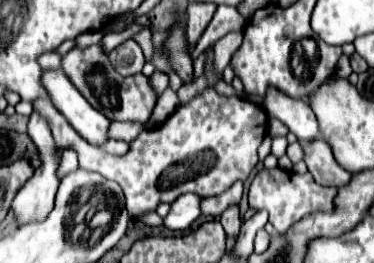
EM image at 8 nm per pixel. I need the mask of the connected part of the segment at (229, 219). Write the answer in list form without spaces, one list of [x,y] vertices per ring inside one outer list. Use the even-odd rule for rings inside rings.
[[[232,205],[230,209],[226,209],[224,213],[222,213],[222,217],[220,217],[220,223],[222,223],[222,227],[224,227],[224,231],[226,231],[226,235],[236,235],[240,232],[240,227],[242,224],[242,220],[240,217],[240,210],[238,205]]]

